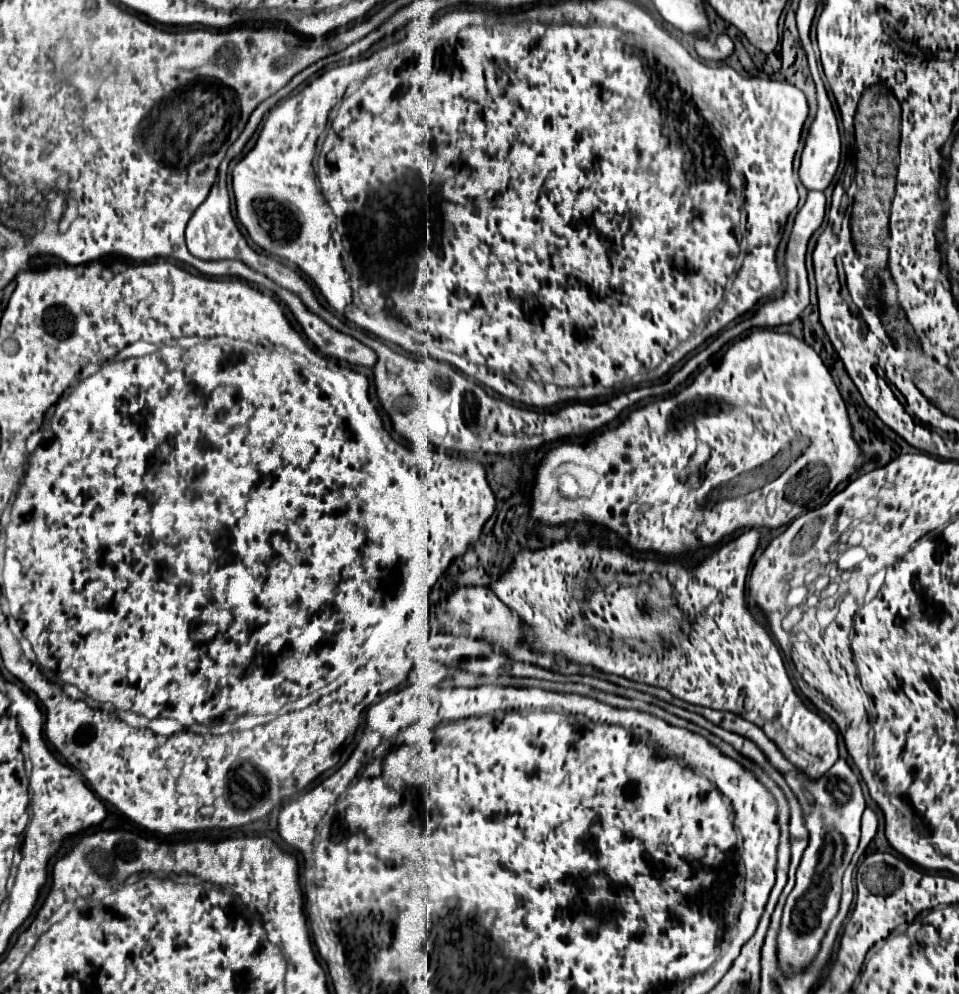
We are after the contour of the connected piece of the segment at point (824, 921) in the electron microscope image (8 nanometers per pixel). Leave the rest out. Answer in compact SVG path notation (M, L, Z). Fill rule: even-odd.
M757 728L757 746L763 750L767 760L783 774L789 788L797 796L805 826L809 830L809 846L805 848L801 864L797 868L797 884L785 902L781 928L777 936L779 970L783 972L783 976L795 976L815 960L821 948L821 940L825 938L831 920L839 912L841 878L859 844L861 814L865 810L865 798L863 798L857 774L851 770L851 766L845 760L837 760L831 772L823 776L819 784L817 782L813 784L807 780L807 786L805 786L803 774L795 770L791 762L785 760L785 756L761 732L761 728ZM825 780L829 788L825 786ZM831 780L833 780L835 792L831 792ZM833 794L837 794L837 798Z

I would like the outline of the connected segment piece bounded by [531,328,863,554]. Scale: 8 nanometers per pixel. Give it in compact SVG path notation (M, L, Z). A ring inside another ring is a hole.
M769 328L758 329L751 336L737 340L725 352L719 366L707 366L693 380L693 384L683 388L679 394L675 394L673 398L649 403L645 408L636 409L635 412L629 414L627 422L623 422L619 428L614 429L602 430L588 441L586 446L564 441L559 448L551 450L545 456L543 464L537 470L537 480L535 480L535 488L533 488L533 508L531 508L531 516L535 516L535 520L539 520L539 524L563 524L563 522L569 522L569 520L593 520L593 522L601 522L607 528L621 534L631 544L631 548L635 548L635 550L655 550L655 552L661 552L661 554L679 554L679 552L695 550L701 544L707 544L707 546L717 544L723 536L727 536L727 534L731 534L731 532L735 532L737 528L743 528L743 526L779 528L783 524L789 524L791 520L795 520L797 516L807 512L807 506L805 506L807 500L803 498L801 488L797 492L791 486L793 482L797 482L797 476L799 476L799 482L807 484L805 488L821 486L821 488L825 488L825 496L829 496L841 480L849 478L863 464L861 450L851 436L851 424L849 424L849 418L847 418L845 402L843 402L827 366L823 364L823 360L803 340L799 340L799 338L788 333L775 332ZM701 444L707 444L711 448L709 460L703 466L699 466L693 460L697 446L701 446Z

